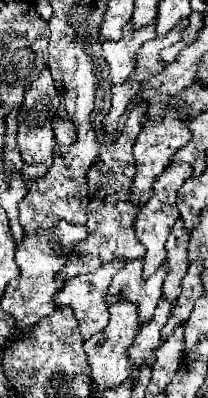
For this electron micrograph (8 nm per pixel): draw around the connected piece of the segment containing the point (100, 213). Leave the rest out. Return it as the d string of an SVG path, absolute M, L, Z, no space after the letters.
M129 196L117 202L91 202L89 204L89 220L87 220L87 228L89 228L89 238L81 244L77 244L77 254L73 254L73 258L69 258L69 266L65 266L65 274L61 276L77 276L77 274L85 274L85 272L93 272L97 268L101 268L105 262L111 262L115 258L143 258L145 256L145 246L137 240L135 230L133 230L133 222L137 218L137 204L133 204L129 200Z

